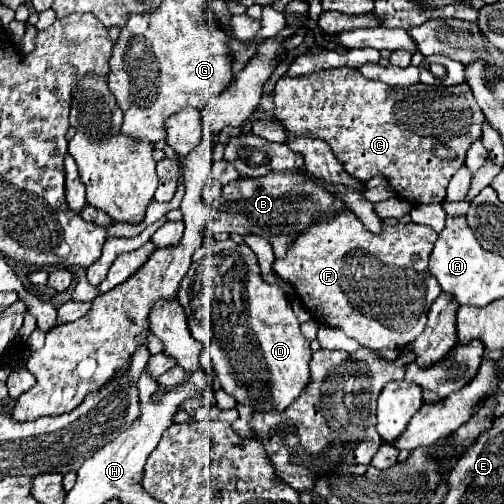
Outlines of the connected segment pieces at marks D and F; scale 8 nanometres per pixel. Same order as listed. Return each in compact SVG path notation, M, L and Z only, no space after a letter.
M232 239L214 243L208 257L190 265L180 283L178 303L186 311L190 333L208 347L222 389L238 403L250 405L254 411L276 409L282 413L310 385L310 343L300 335L300 323L282 289L262 281L256 255L248 245L236 245Z
M354 213L330 215L308 231L304 231L290 247L286 257L274 261L274 271L286 283L296 289L298 301L310 311L310 315L334 329L344 331L350 339L356 339L368 349L396 349L402 351L410 345L426 325L426 315L434 299L440 295L440 285L428 271L428 257L432 253L438 233L428 225L398 223L384 225L382 235L370 233Z

